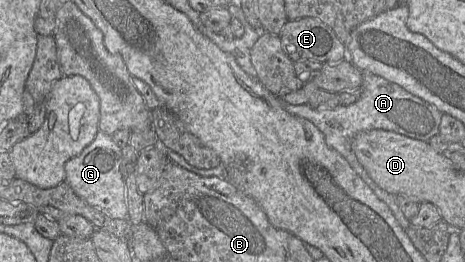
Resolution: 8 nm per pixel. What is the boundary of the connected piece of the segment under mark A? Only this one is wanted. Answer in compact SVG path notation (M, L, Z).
M362 71L362 77L362 94L353 104L348 106L339 105L334 109L328 110L313 109L307 104L285 105L285 109L291 115L309 120L322 132L327 145L347 160L353 170L372 189L374 194L389 207L399 225L406 231L410 226L410 222L400 209L396 196L381 189L369 177L352 150L352 141L362 131L382 129L428 142L429 139L439 133L439 125L443 113L434 105L407 92L401 86L385 78L364 71Z

